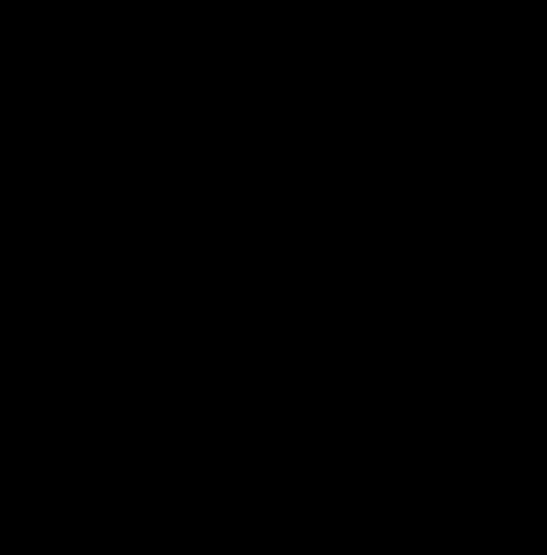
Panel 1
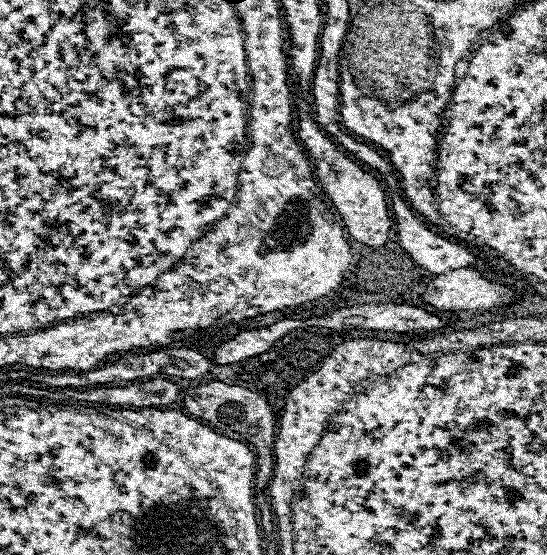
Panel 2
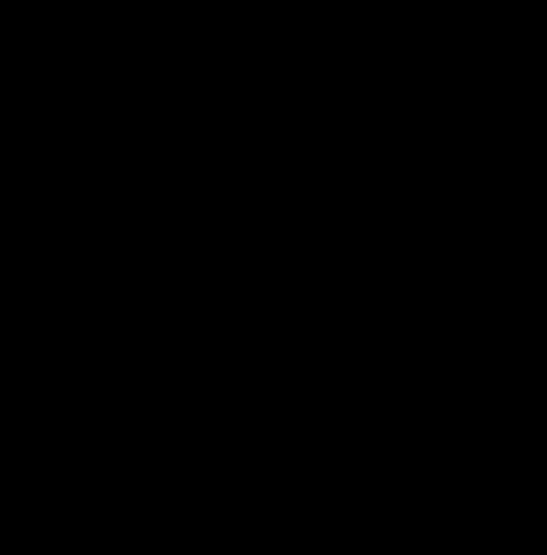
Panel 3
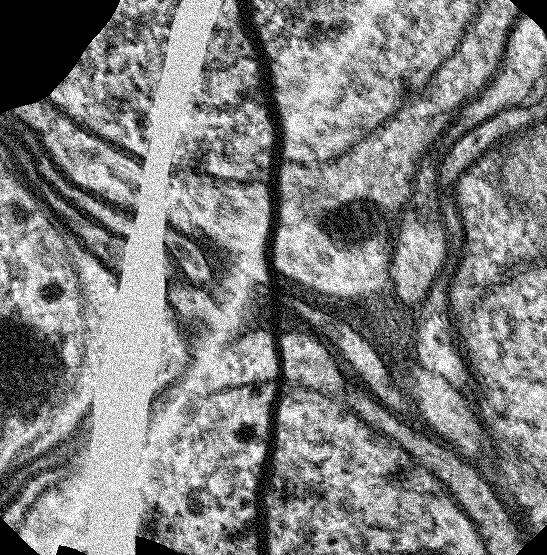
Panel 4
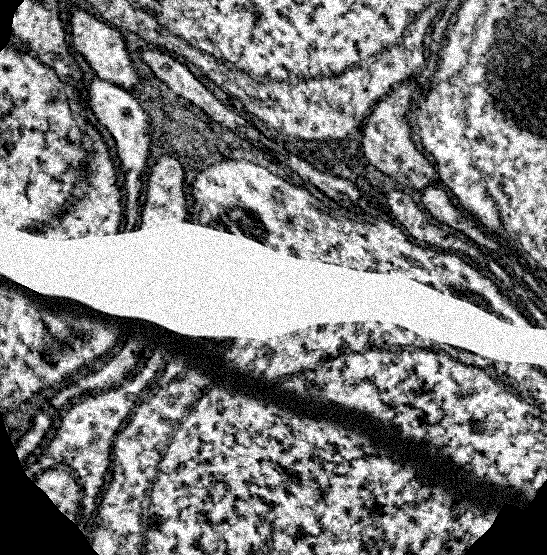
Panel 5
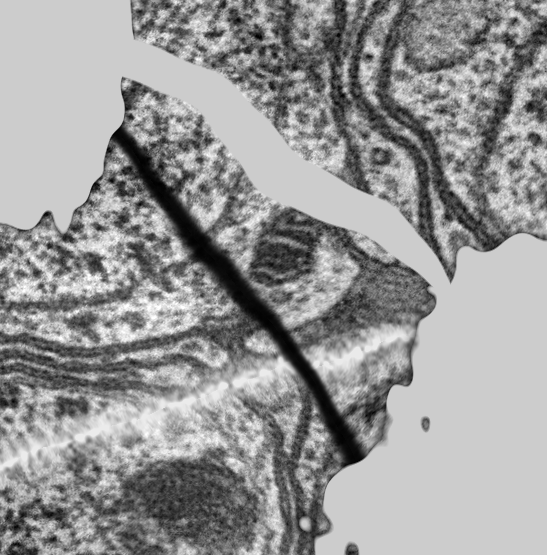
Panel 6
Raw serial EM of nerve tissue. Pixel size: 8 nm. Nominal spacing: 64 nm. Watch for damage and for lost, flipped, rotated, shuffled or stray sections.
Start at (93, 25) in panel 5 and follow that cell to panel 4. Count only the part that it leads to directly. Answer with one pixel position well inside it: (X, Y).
(443, 407)

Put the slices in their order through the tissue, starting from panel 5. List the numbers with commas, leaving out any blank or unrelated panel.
5, 6, 4, 2

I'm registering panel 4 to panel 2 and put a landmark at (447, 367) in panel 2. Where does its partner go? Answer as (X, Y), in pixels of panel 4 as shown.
(348, 429)

